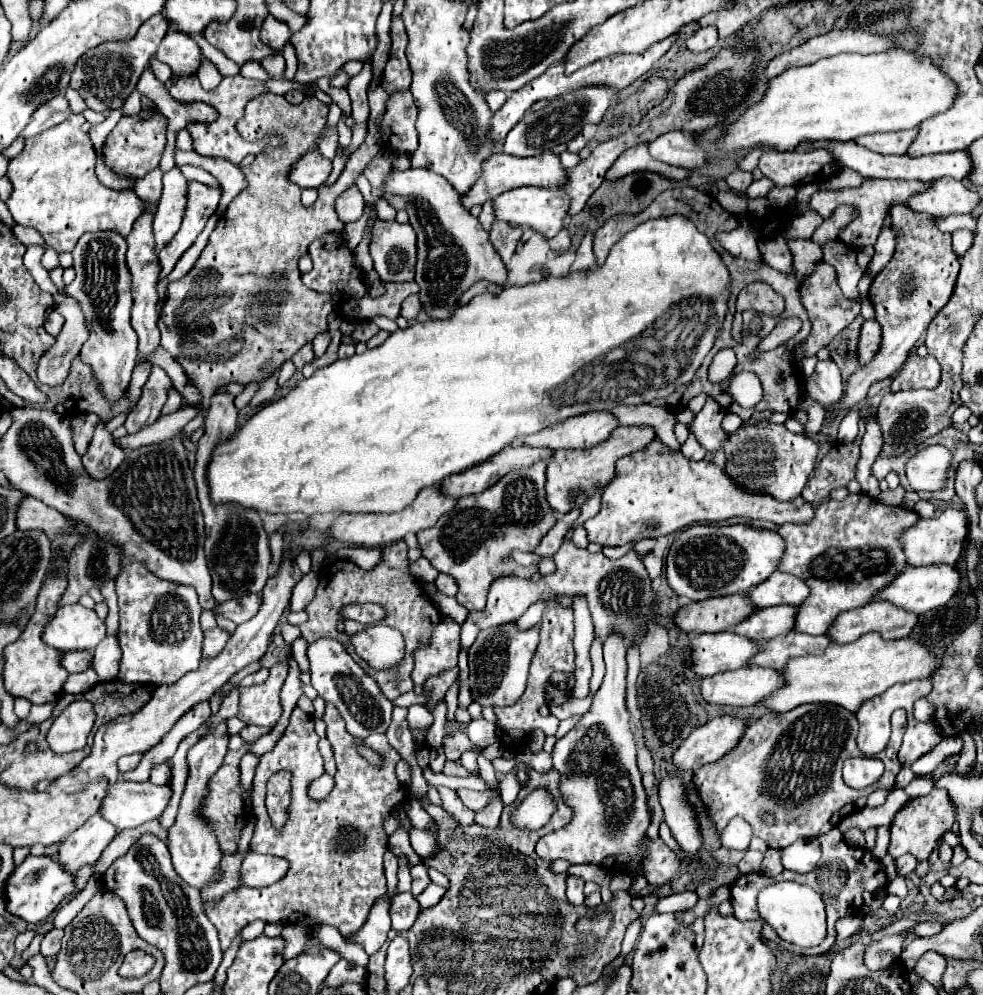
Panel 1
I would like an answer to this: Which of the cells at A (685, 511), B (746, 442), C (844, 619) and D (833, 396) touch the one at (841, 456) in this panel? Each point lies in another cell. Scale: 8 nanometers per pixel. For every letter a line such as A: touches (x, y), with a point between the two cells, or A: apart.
A: touches (805, 499)
B: touches (808, 479)
C: apart
D: apart

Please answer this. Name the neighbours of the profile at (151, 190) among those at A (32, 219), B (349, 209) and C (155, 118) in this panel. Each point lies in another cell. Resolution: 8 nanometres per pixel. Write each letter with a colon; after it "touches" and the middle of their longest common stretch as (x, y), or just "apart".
A: touches (140, 197)
B: apart
C: touches (147, 173)

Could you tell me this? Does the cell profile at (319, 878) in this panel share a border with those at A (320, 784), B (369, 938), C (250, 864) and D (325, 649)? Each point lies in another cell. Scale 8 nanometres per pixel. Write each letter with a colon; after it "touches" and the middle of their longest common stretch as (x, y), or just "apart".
A: touches (326, 796)
B: touches (368, 915)
C: touches (275, 881)
D: touches (342, 719)

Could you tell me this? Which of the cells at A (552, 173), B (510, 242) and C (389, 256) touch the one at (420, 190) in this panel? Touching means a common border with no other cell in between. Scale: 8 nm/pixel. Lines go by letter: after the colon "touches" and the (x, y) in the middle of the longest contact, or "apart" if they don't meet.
A: touches (461, 206)
B: touches (495, 250)
C: touches (415, 248)

